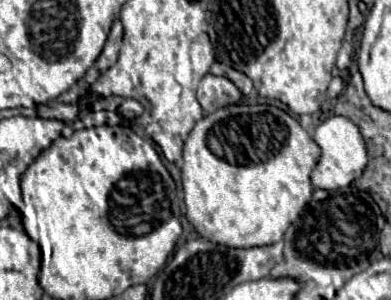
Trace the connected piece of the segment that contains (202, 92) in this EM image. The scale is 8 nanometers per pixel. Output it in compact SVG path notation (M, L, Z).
M205 74L199 82L197 100L199 100L203 112L211 114L227 104L237 104L241 100L241 92L229 78Z

